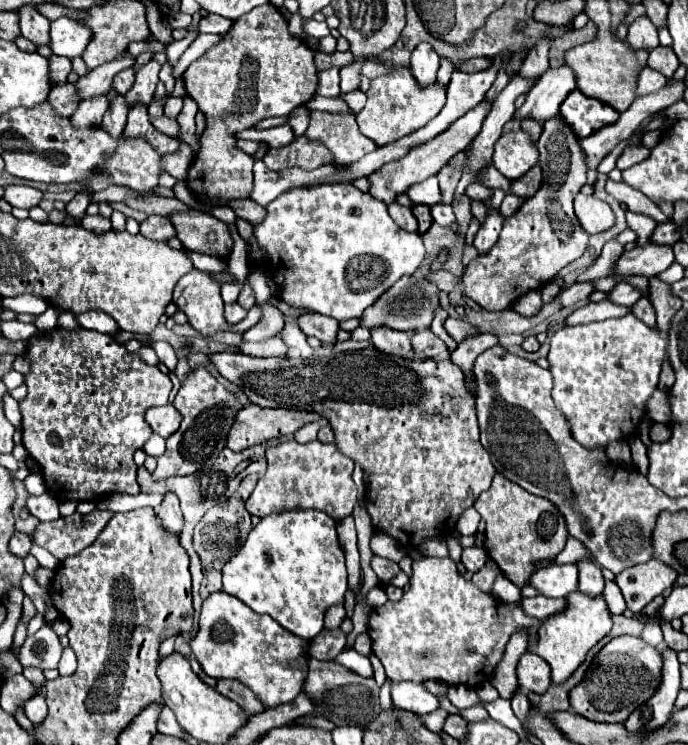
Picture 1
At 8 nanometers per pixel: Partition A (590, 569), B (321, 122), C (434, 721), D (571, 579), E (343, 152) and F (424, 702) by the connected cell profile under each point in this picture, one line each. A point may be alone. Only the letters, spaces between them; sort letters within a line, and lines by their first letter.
A
B E
C
D
F

